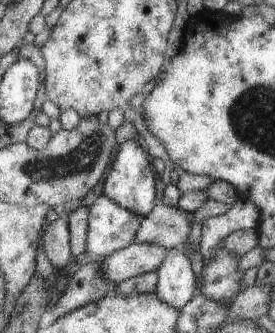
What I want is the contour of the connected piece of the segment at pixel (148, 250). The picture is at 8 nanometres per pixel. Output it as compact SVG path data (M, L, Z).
M134 242L110 256L103 257L104 276L112 280L112 284L120 284L126 279L147 272L156 271L167 259L168 249L158 244Z

